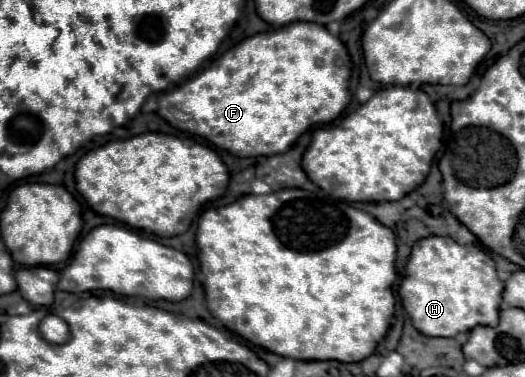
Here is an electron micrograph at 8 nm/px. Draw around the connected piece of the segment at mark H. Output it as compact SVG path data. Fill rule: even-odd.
M425 237L413 245L405 277L399 287L399 295L405 311L409 313L413 327L427 337L455 337L457 333L469 333L477 325L495 327L499 321L503 281L497 277L495 261L479 245L459 245L451 237Z

